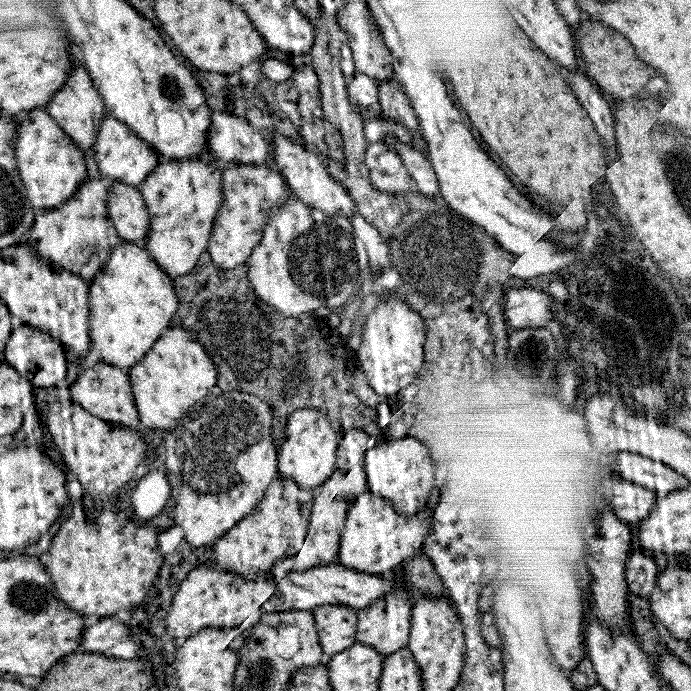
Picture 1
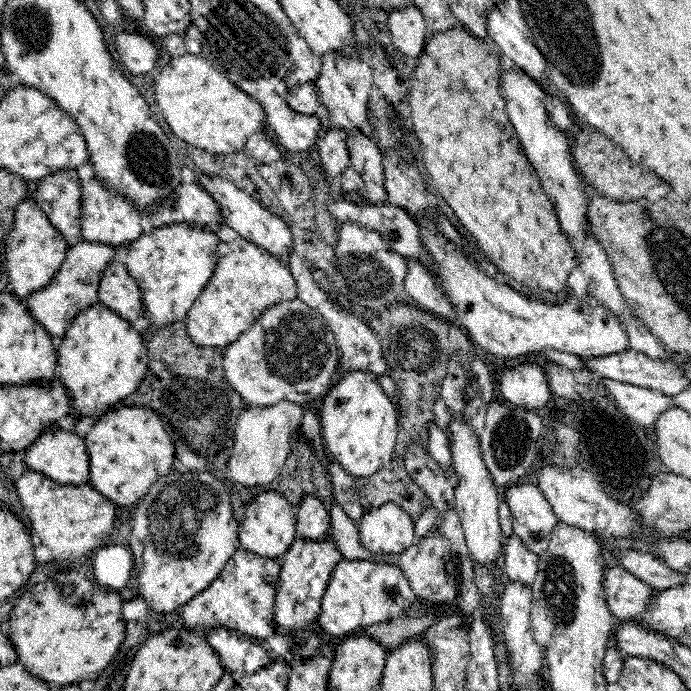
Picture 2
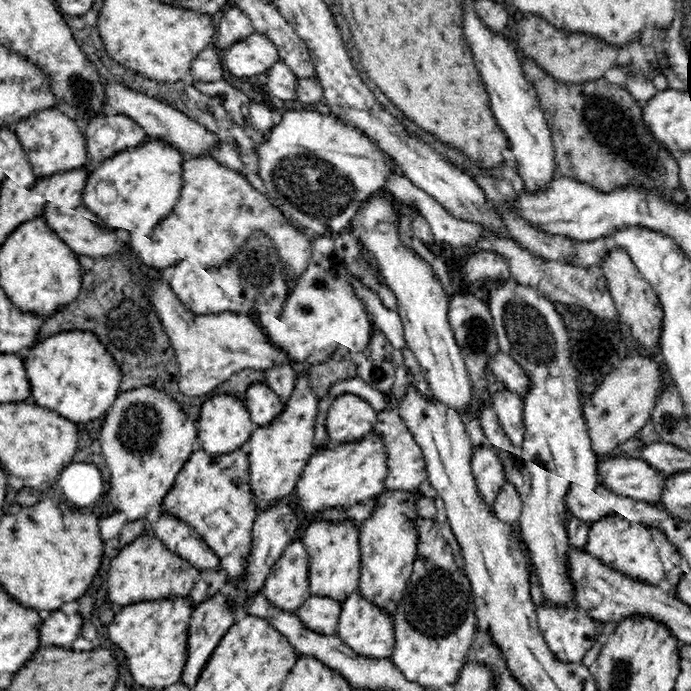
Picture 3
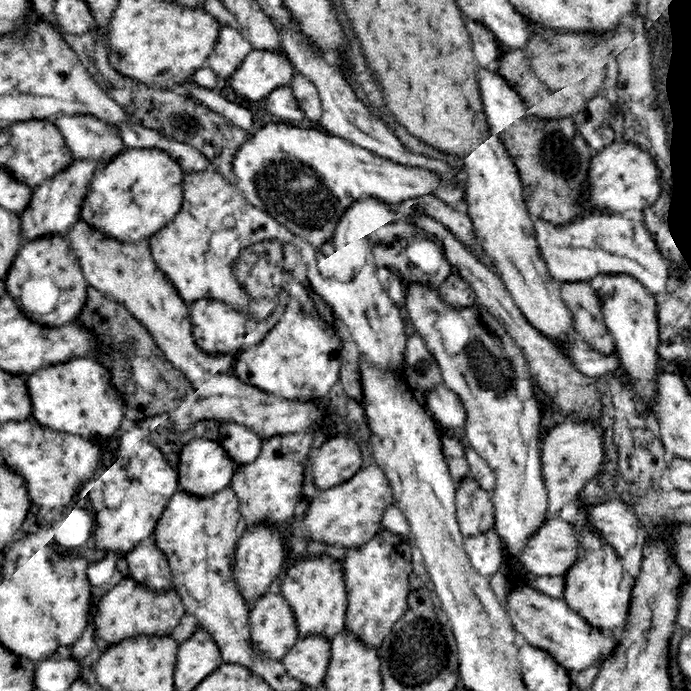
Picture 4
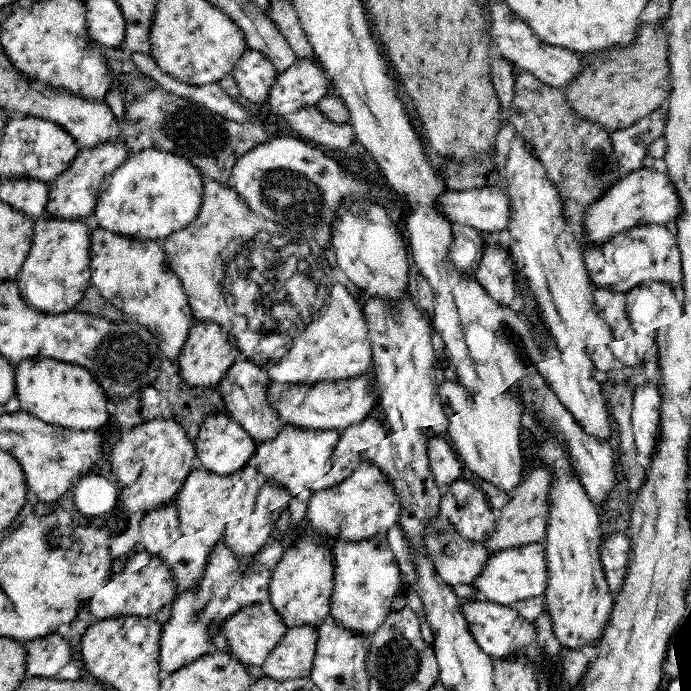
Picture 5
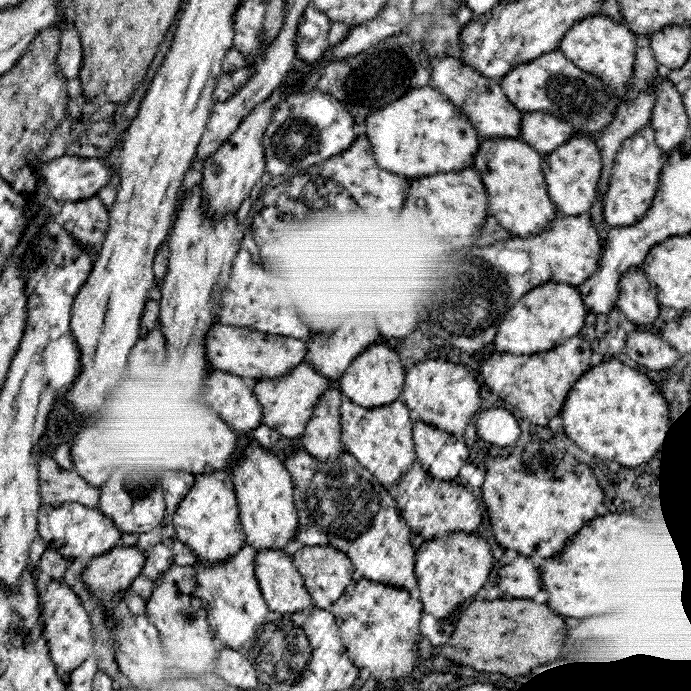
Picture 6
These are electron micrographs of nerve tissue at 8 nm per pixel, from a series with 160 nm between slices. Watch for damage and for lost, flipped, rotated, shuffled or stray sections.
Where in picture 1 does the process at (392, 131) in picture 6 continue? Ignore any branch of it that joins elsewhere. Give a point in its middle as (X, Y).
(182, 196)

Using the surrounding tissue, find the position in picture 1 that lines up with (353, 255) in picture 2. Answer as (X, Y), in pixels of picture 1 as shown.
(374, 163)

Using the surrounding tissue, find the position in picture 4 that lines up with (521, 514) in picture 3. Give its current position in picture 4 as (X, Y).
(502, 571)

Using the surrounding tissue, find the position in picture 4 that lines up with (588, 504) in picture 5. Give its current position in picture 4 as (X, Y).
(598, 475)

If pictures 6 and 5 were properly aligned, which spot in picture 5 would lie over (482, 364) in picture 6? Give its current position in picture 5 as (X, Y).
(113, 426)

